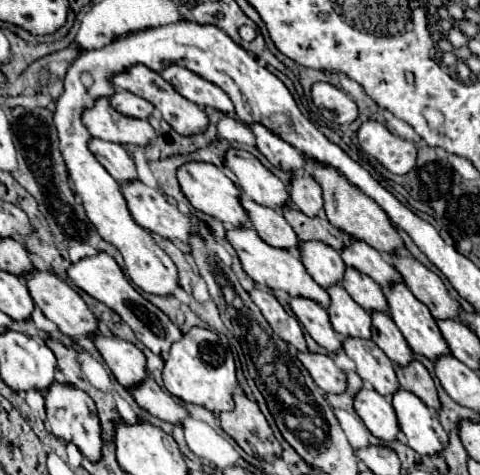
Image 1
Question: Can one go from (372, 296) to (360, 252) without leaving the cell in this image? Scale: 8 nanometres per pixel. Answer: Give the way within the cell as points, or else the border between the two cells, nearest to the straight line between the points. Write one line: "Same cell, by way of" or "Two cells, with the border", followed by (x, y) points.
Two cells, with the border (346, 266), (354, 267), (357, 271), (365, 273), (365, 275), (371, 277), (375, 283), (378, 283), (383, 288)

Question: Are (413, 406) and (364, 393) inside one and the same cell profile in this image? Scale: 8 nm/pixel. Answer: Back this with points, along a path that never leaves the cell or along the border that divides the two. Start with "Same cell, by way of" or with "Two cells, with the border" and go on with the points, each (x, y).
Two cells, with the border (389, 397), (391, 400), (392, 408), (395, 410), (396, 413), (396, 420), (398, 421), (401, 435)

